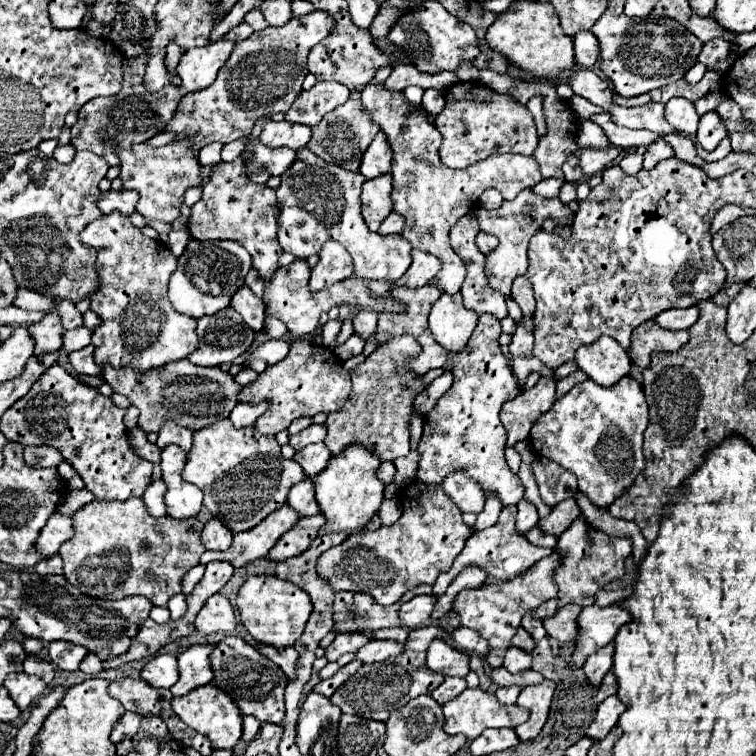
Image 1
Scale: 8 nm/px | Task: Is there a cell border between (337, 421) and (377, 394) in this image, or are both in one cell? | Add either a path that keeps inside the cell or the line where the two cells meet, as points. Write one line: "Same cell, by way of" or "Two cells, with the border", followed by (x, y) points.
Same cell, by way of (361, 404)

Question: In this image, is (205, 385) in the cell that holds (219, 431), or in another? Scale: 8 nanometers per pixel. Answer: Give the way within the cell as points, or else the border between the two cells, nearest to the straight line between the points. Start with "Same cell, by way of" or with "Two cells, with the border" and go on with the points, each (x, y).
Two cells, with the border (194, 432), (202, 430), (206, 426), (211, 426), (214, 422), (218, 422), (218, 420), (230, 417)

